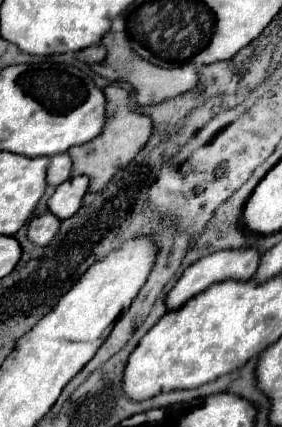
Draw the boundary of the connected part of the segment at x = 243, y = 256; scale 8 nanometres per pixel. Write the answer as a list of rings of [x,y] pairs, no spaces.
[[[242,248],[242,250],[218,250],[214,254],[208,254],[204,258],[200,258],[196,264],[192,264],[190,268],[186,268],[184,276],[176,282],[176,286],[170,290],[168,298],[166,298],[166,306],[168,310],[176,310],[180,308],[184,302],[188,302],[194,294],[204,292],[208,286],[220,282],[220,280],[250,280],[254,276],[254,272],[258,270],[262,254],[258,252],[258,248]]]

